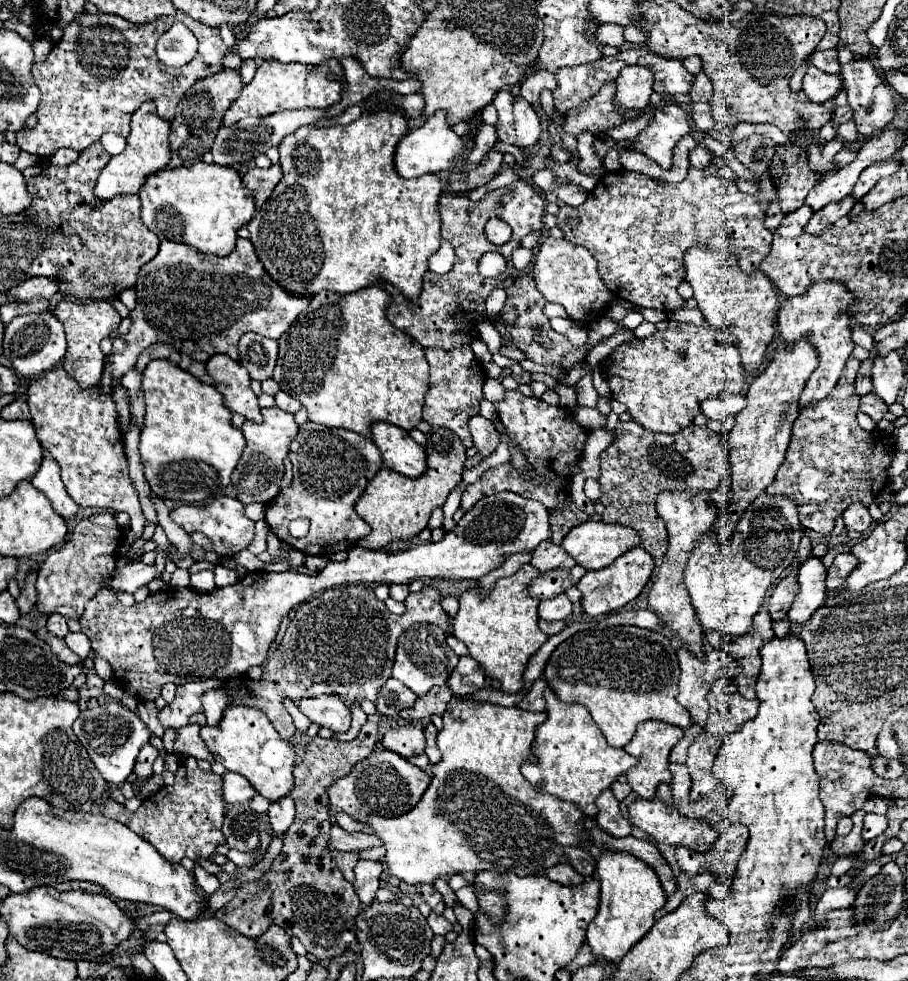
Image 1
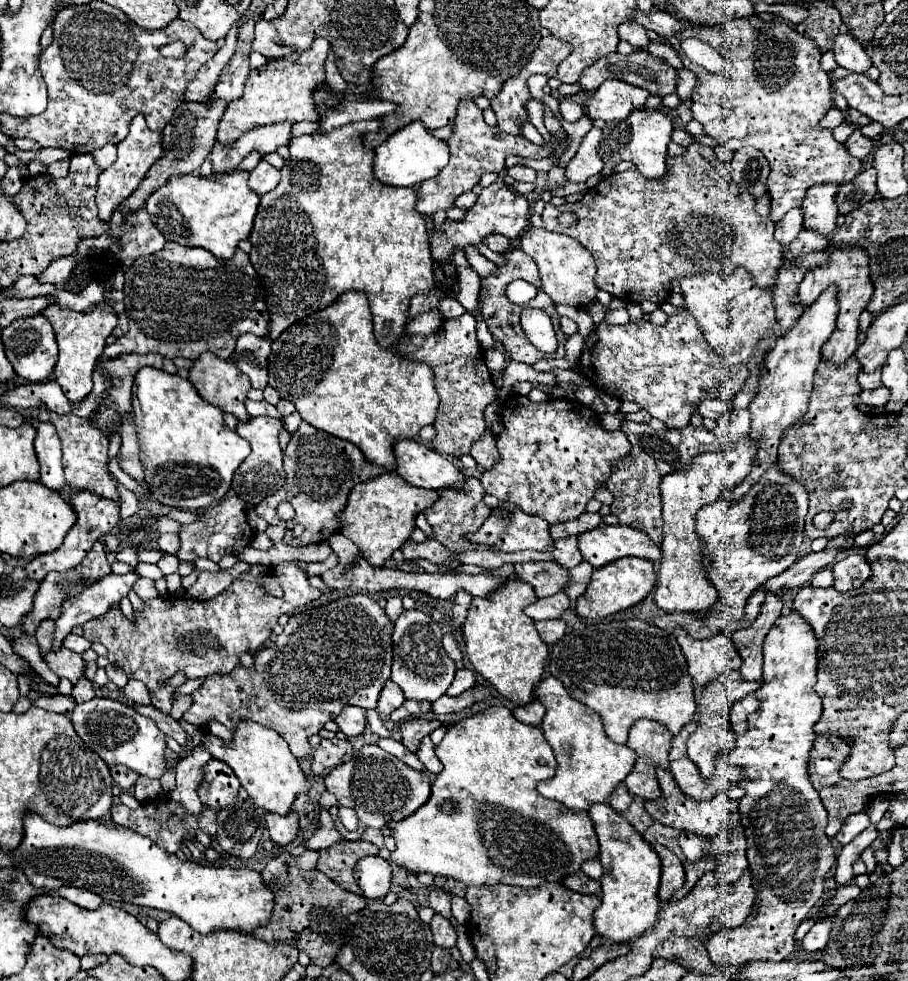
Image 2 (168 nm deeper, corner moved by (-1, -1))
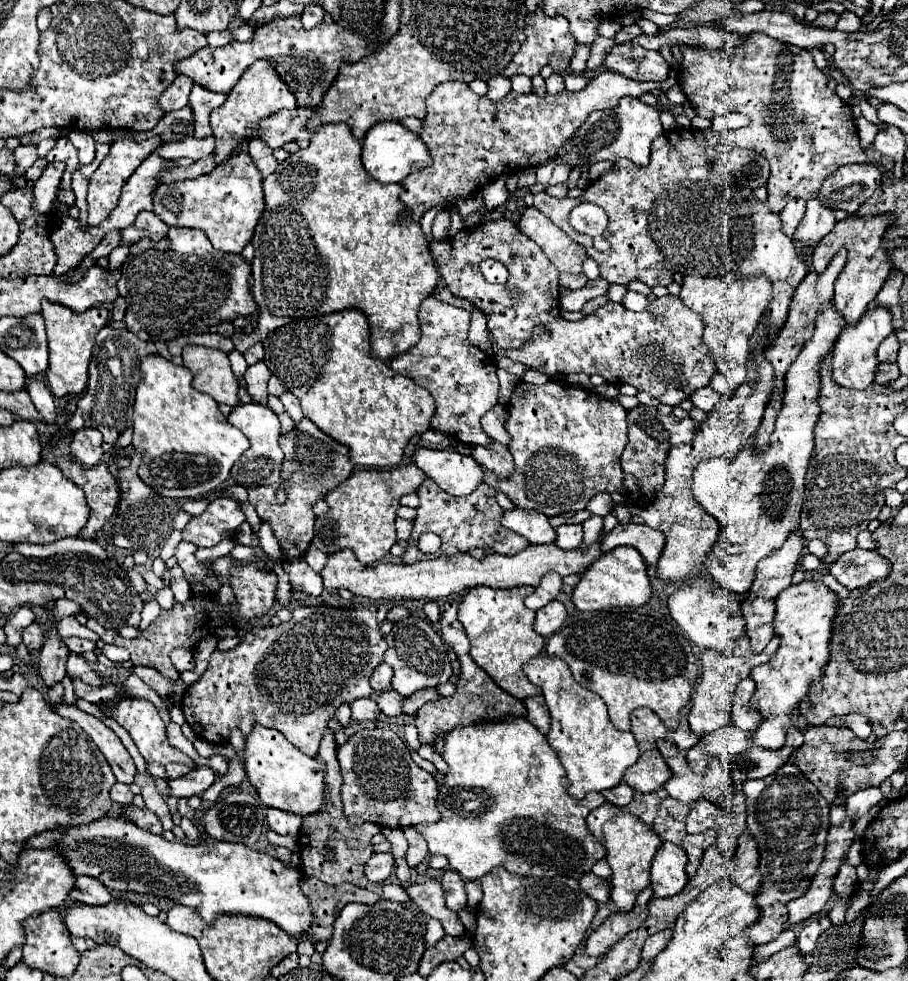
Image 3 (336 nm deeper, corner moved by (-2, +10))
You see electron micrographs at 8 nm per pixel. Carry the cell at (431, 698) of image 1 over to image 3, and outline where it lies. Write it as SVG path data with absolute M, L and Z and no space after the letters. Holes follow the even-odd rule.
M390 690L390 692L382 692L378 694L378 706L380 710L386 714L386 716L398 716L402 712L402 702L406 698L402 694L398 694L396 690Z

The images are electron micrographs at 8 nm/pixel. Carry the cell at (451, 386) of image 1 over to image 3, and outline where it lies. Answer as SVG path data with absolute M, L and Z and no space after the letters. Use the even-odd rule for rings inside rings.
M426 298L420 306L420 340L416 346L390 360L390 368L398 374L410 376L416 384L430 390L436 400L436 414L432 428L454 436L464 444L486 446L490 438L480 426L482 414L492 410L498 402L498 376L492 358L468 340L472 314L464 308Z

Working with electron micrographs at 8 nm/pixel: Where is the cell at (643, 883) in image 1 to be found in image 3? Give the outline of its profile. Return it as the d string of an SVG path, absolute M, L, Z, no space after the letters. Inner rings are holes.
M604 802L596 810L588 814L588 828L594 834L594 838L606 848L606 860L612 868L612 890L610 890L610 902L616 912L630 912L634 908L636 896L650 884L650 864L656 856L656 850L660 848L662 840L658 834L646 826L642 820L632 816L630 812Z

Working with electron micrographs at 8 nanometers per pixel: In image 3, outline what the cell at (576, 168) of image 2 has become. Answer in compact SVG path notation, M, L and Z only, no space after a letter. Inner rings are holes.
M556 164L556 168L554 168L554 174L552 174L552 180L550 180L550 184L558 184L558 182L566 182L568 180L568 176L570 176L570 172L572 172L572 166L564 166L564 164Z

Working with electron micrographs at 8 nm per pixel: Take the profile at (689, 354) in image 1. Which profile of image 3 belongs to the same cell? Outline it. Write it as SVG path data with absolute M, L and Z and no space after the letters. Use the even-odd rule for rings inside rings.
M672 294L656 298L644 312L630 312L624 304L608 302L580 322L556 318L548 330L550 334L546 334L544 328L536 328L534 344L506 350L506 356L548 376L556 372L600 374L614 386L630 384L668 406L680 406L694 390L708 386L716 374L710 348L702 340L702 316Z

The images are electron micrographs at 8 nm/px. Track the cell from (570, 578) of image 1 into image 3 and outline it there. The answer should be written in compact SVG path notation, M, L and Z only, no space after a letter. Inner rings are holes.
M426 478L422 482L422 486L418 488L418 496L420 496L420 506L418 506L418 516L414 520L414 528L408 540L408 548L406 554L402 556L402 560L408 564L418 562L418 560L430 560L430 554L420 552L418 548L418 538L424 532L434 532L442 538L442 546L434 556L454 556L454 554L464 554L470 552L472 548L482 548L488 550L492 548L498 554L518 554L522 548L528 548L530 542L522 536L518 536L516 532L506 530L498 516L502 514L502 508L496 502L496 490L492 486L488 486L486 482L482 482L472 494L468 496L450 496L446 492L442 492L442 488L438 488L438 484L434 484L434 480Z

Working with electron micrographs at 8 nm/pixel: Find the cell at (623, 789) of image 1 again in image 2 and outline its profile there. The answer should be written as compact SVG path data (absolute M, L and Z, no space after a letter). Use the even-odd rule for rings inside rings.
M621 783L615 791L613 791L613 795L609 797L609 805L615 809L615 811L619 811L619 813L623 813L629 805L631 805L631 795L629 795L629 791L627 791L627 787Z

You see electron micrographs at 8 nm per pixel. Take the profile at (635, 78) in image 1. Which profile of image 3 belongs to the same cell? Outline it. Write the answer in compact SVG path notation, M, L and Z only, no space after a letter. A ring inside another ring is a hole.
M602 72L594 76L580 92L562 92L556 96L538 98L536 94L518 96L514 92L506 94L502 100L492 102L486 96L480 98L462 82L440 84L426 100L428 114L424 118L424 128L420 136L434 148L434 162L422 172L412 172L402 182L402 202L410 208L412 218L422 218L422 214L448 198L468 196L482 190L492 178L500 174L512 174L514 168L530 168L548 162L562 142L582 126L586 116L596 110L616 108L620 98L652 92L656 88L670 88L676 84L676 76L670 76L664 84L656 82L636 82L616 72Z

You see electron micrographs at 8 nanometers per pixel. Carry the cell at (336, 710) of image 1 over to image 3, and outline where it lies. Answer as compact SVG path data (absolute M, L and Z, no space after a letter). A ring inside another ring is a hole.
M362 698L362 700L354 700L350 702L350 710L352 710L352 720L356 722L364 722L364 720L378 720L380 712L378 712L378 704L370 698Z

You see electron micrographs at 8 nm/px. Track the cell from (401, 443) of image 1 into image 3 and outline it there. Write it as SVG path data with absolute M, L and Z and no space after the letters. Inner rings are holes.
M416 446L412 458L428 478L452 496L466 496L484 480L482 466L470 456L458 452Z

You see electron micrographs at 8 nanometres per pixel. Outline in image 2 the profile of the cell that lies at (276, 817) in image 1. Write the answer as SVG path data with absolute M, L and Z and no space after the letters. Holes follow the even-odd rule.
M267 813L265 821L267 821L271 841L279 847L289 845L299 835L299 817L295 813L289 813L289 815Z

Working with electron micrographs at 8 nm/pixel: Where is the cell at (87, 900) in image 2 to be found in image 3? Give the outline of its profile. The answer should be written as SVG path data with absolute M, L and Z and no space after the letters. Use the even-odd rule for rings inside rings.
M78 876L74 882L74 888L70 890L68 900L74 902L84 902L90 906L100 906L108 904L112 900L112 894L106 890L106 886L90 876Z

